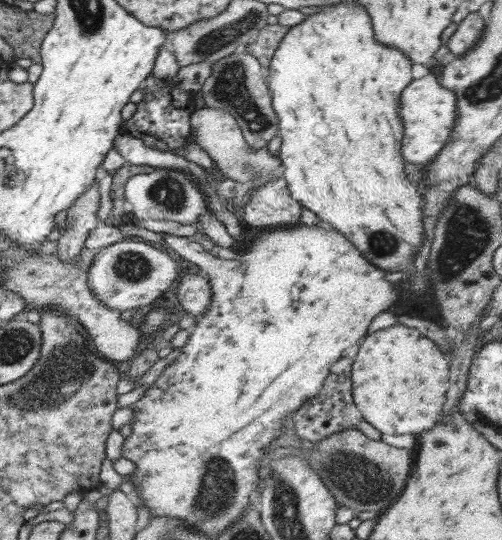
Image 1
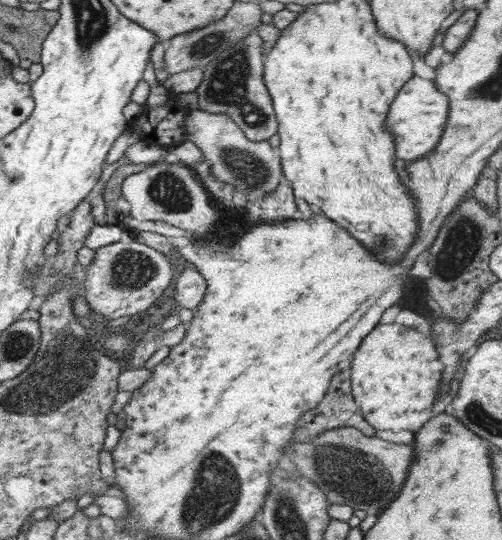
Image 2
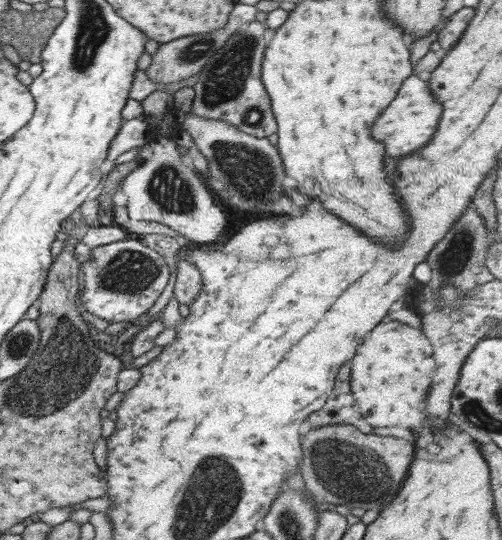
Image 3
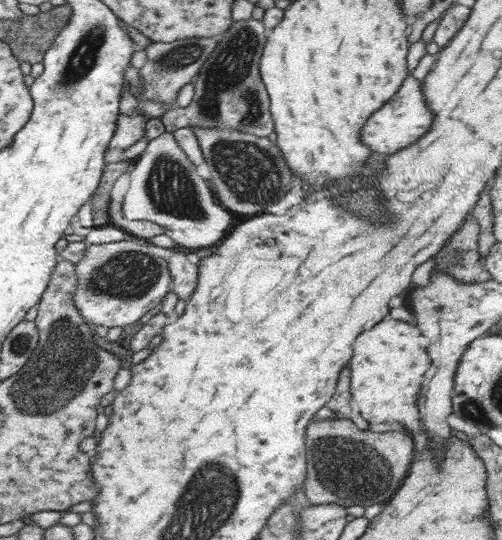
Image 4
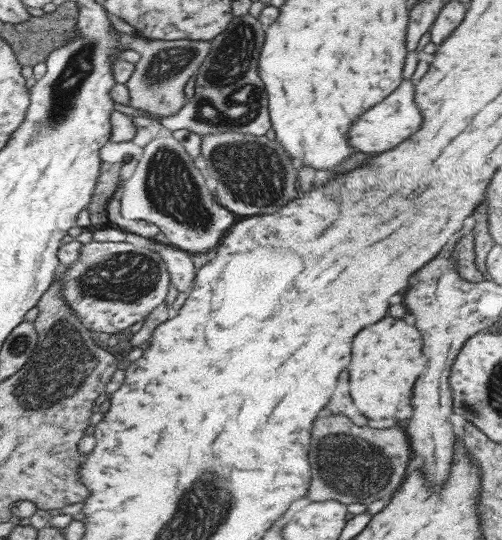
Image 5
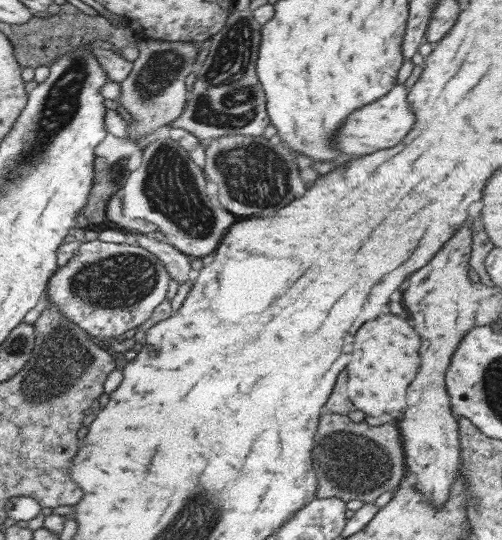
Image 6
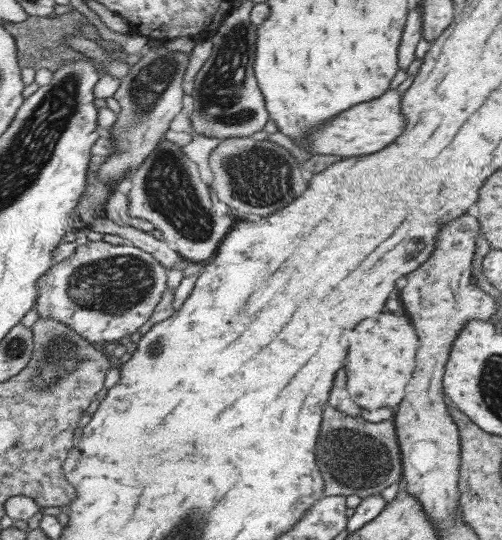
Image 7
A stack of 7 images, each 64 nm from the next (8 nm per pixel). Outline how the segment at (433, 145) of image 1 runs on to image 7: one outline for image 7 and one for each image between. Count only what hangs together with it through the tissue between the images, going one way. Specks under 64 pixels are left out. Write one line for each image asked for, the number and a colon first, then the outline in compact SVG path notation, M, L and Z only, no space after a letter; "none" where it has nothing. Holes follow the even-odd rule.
2: M411 78L407 86L403 86L403 94L395 98L395 110L391 110L391 118L387 118L387 130L391 130L391 136L395 138L395 146L399 146L399 158L405 162L415 162L421 156L431 154L433 146L437 146L443 130L445 130L445 118L447 118L447 102L445 94L441 94L435 88L433 80L423 78Z
3: M411 76L407 78L407 82L403 82L403 90L399 90L399 98L391 102L391 110L387 110L387 114L383 114L379 122L373 122L375 126L371 130L375 130L375 134L371 132L371 136L383 142L387 156L405 156L405 154L411 156L419 152L423 144L427 146L427 142L431 142L439 114L441 114L441 106L431 94L427 82L419 80L417 76Z
4: M407 76L407 82L403 82L403 90L399 90L399 94L395 94L395 98L391 98L391 102L387 102L383 110L379 110L379 114L375 114L375 118L371 118L367 126L363 126L361 142L367 144L373 152L379 152L385 156L397 154L397 150L403 150L415 144L419 138L423 138L423 134L427 134L427 130L431 128L431 118L433 118L433 112L427 108L423 100L421 82Z
5: M403 80L403 86L391 94L391 98L385 98L381 104L371 110L371 114L361 114L359 122L355 122L355 128L351 130L351 144L355 150L363 154L385 154L393 150L395 146L403 144L407 138L411 138L415 132L421 130L421 114L415 104L415 86L411 80Z
6: M399 84L395 86L395 90L385 94L381 100L359 108L359 112L351 114L343 130L335 136L335 146L343 150L345 154L355 154L355 156L367 156L367 154L375 154L379 150L397 146L415 124L415 114L409 108L407 94L409 90L405 90L405 86Z
7: M389 90L381 98L373 102L363 102L349 112L343 112L337 120L327 122L327 126L321 126L309 140L311 148L305 148L315 154L331 154L331 156L341 156L341 158L359 158L359 156L369 156L375 154L387 146L391 146L405 130L407 120L401 114L401 94L395 90Z

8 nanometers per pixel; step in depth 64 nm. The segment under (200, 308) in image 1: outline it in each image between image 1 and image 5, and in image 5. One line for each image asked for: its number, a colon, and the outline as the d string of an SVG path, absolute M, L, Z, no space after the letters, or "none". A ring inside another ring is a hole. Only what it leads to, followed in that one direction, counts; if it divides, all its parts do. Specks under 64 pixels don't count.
2: M185 268L177 280L175 300L181 308L189 308L191 312L199 312L197 308L203 304L203 300L207 296L207 288L209 288L209 282L197 268L195 270Z
3: M189 258L179 260L177 262L175 290L173 290L179 304L193 306L193 302L197 300L201 290L203 290L203 274L197 268L197 264L193 264L193 260L189 260Z
4: M167 252L167 258L171 262L171 274L173 274L173 292L181 298L181 300L191 300L191 296L197 292L199 286L199 272L201 266L199 262L195 262L193 256L183 254L183 252Z
5: M143 242L143 244L149 244L151 248L157 248L163 258L167 258L167 268L171 270L171 278L173 278L173 286L179 290L179 292L185 292L189 294L195 286L195 280L197 280L197 270L195 270L195 264L193 264L193 254L185 252L185 250L179 250L171 244L159 244L159 242Z

